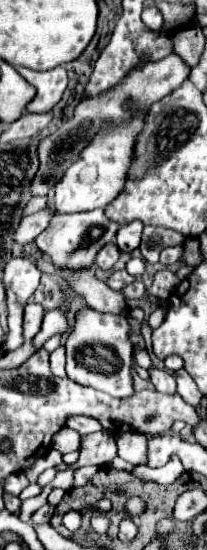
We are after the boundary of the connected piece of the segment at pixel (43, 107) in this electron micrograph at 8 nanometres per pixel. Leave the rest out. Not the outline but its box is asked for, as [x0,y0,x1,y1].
[16,67,68,113]

